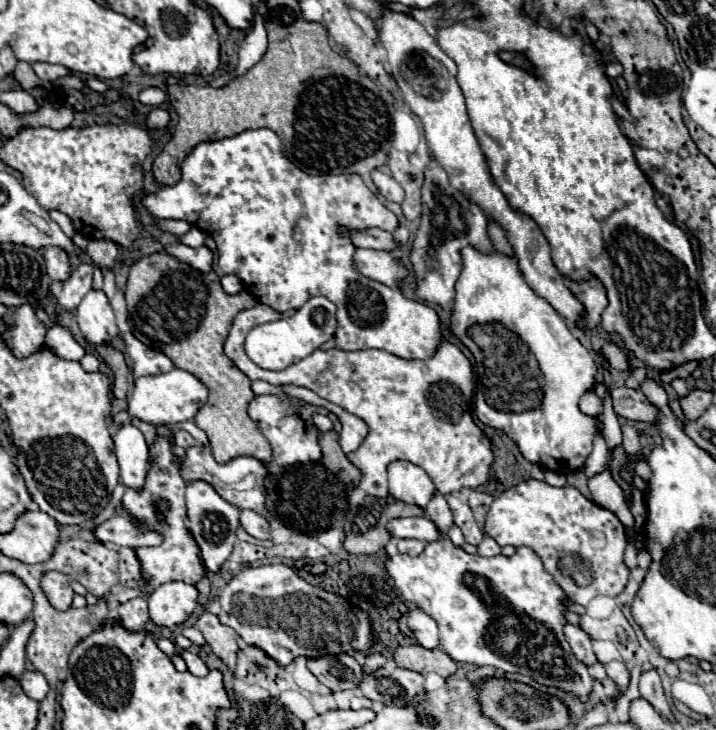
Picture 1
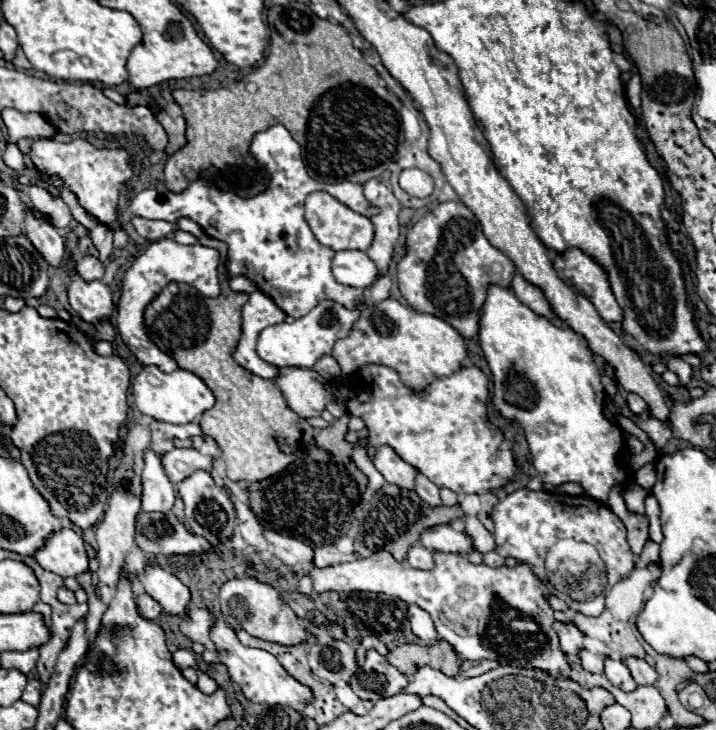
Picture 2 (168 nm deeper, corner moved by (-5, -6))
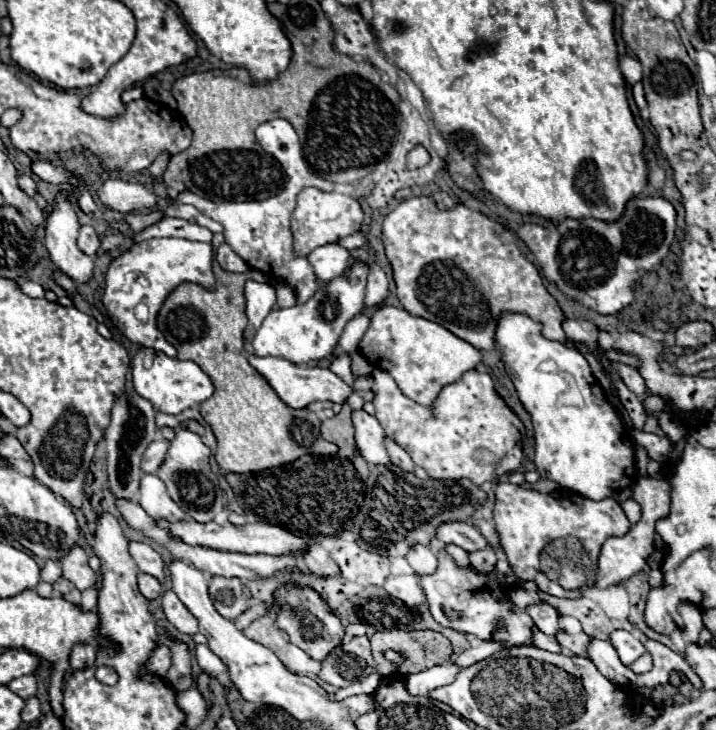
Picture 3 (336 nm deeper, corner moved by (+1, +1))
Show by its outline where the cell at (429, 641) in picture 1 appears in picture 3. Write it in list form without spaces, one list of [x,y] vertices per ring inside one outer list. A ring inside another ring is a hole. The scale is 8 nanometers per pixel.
[[[390,575],[384,583],[384,589],[388,595],[404,601],[406,605],[418,605],[426,601],[416,575]]]

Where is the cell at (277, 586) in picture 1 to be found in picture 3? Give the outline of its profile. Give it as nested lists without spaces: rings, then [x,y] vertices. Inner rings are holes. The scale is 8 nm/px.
[[[212,577],[210,579],[210,597],[214,601],[216,611],[226,617],[234,619],[248,609],[248,587],[236,577]]]

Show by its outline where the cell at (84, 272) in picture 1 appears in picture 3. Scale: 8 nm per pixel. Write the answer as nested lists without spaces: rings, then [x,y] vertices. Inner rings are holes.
[[[84,225],[84,227],[80,229],[80,235],[78,235],[78,247],[80,247],[86,255],[96,255],[96,251],[98,251],[98,247],[100,247],[100,239],[98,239],[94,227]]]

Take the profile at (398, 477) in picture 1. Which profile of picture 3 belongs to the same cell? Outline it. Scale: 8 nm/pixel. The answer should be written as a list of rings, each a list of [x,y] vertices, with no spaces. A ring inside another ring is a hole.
[[[364,409],[352,411],[352,423],[356,431],[356,443],[360,453],[370,465],[388,465],[390,459],[386,457],[386,449],[382,449],[382,437],[386,435],[380,427],[378,419]]]

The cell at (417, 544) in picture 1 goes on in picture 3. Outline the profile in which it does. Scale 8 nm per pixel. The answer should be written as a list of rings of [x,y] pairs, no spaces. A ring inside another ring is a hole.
[[[414,545],[408,551],[406,559],[408,559],[410,567],[414,569],[414,573],[418,573],[418,575],[430,575],[438,567],[438,559],[436,559],[434,551],[430,547],[426,547],[426,545]]]

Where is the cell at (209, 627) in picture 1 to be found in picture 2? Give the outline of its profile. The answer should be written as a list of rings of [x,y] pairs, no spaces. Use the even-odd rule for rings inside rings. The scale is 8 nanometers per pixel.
[[[190,608],[180,624],[182,634],[186,634],[192,642],[200,642],[206,650],[214,650],[216,646],[212,644],[210,638],[210,630],[216,624],[212,612],[208,612],[206,608]]]

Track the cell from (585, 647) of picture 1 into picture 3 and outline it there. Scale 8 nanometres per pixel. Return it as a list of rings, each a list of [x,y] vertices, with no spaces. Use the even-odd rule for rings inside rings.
[[[534,603],[534,605],[528,605],[524,611],[532,617],[534,625],[538,625],[538,629],[542,633],[556,635],[560,631],[558,611],[552,605],[548,605],[548,603]]]

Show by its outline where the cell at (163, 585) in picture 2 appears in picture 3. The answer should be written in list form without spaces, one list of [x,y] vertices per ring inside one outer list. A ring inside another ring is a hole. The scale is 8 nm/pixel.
[[[130,541],[128,549],[132,549],[132,559],[136,561],[136,565],[142,573],[150,573],[152,577],[158,577],[158,581],[164,581],[162,557],[148,543]]]

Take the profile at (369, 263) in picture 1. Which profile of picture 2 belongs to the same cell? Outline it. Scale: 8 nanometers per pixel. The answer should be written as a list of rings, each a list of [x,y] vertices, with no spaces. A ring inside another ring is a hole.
[[[360,250],[336,252],[332,262],[332,272],[340,284],[354,288],[370,288],[380,274],[370,256]]]

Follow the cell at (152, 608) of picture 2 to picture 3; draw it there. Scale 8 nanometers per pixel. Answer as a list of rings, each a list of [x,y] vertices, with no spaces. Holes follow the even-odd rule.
[[[138,573],[138,587],[146,599],[156,599],[162,595],[162,583],[148,573]]]

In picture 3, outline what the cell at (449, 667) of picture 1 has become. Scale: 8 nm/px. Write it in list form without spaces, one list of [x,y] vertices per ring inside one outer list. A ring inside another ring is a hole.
[[[384,629],[384,631],[376,631],[370,637],[370,645],[372,645],[372,657],[376,661],[376,673],[386,675],[386,673],[394,673],[394,669],[390,669],[390,665],[386,665],[386,659],[382,657],[382,653],[386,649],[398,649],[400,653],[406,653],[406,661],[398,667],[398,673],[402,675],[410,675],[410,673],[420,673],[424,669],[430,669],[434,665],[442,665],[450,659],[452,655],[452,643],[436,631],[400,631],[400,629]]]

